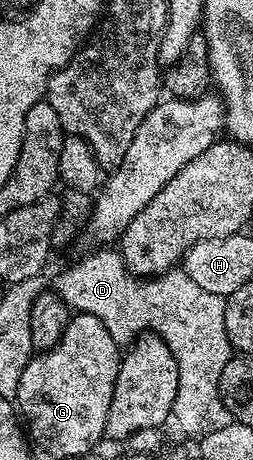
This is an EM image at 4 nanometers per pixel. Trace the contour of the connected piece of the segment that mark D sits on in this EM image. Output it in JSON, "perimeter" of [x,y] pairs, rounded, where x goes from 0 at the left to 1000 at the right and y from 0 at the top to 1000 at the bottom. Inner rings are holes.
{"perimeter":[[[403,535],[383,541],[375,557],[340,557],[312,574],[292,574],[281,583],[261,583],[206,617],[209,633],[229,637],[241,652],[296,680],[328,678],[332,683],[364,683],[379,691],[395,691],[395,700],[411,700],[427,726],[443,726],[443,735],[474,752],[510,752],[565,726],[605,726],[644,739],[664,752],[664,761],[680,761],[680,770],[696,778],[696,796],[704,798],[704,837],[696,839],[696,874],[688,876],[688,893],[680,898],[684,920],[704,920],[704,930],[735,948],[767,948],[763,952],[794,952],[838,943],[838,935],[874,935],[885,926],[901,926],[917,917],[917,907],[901,883],[885,883],[877,872],[877,850],[870,848],[870,822],[885,813],[885,796],[901,796],[917,772],[909,754],[909,737],[901,735],[901,717],[885,709],[885,674],[893,672],[893,646],[870,639],[822,639],[822,630],[798,630],[791,622],[775,622],[775,613],[759,613],[759,604],[743,604],[743,596],[727,587],[676,587],[652,591],[644,600],[605,604],[565,604],[530,600],[498,585],[498,572],[482,567],[470,541],[451,535]]]}

